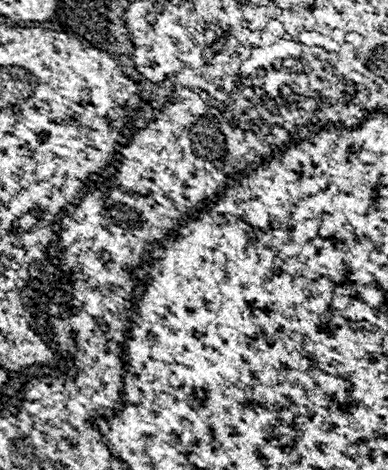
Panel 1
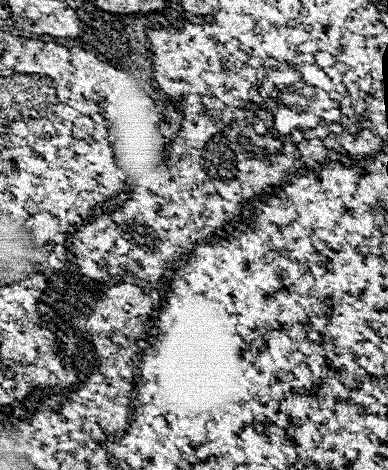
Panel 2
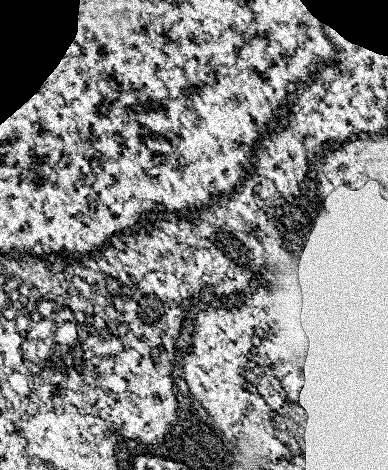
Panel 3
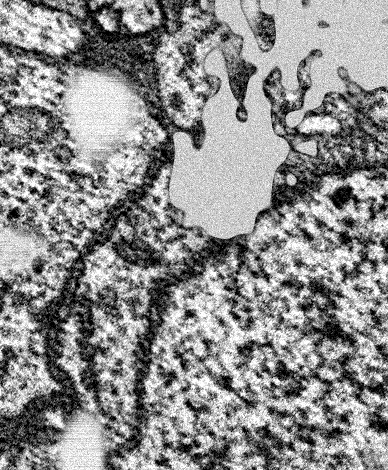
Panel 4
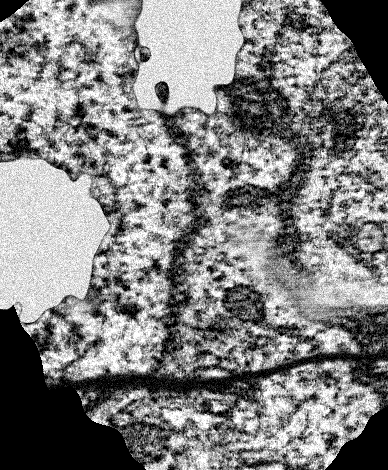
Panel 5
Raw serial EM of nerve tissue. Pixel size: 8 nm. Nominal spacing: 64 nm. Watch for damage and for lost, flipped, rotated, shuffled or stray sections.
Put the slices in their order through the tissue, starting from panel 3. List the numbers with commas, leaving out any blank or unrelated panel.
3, 5, 2, 1, 4

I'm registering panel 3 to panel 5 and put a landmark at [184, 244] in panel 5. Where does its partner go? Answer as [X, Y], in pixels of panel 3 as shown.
[170, 231]

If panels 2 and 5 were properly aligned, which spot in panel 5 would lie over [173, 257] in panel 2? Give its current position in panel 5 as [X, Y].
[220, 200]

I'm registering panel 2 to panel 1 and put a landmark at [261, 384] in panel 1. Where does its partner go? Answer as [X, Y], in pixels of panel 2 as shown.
[262, 403]

